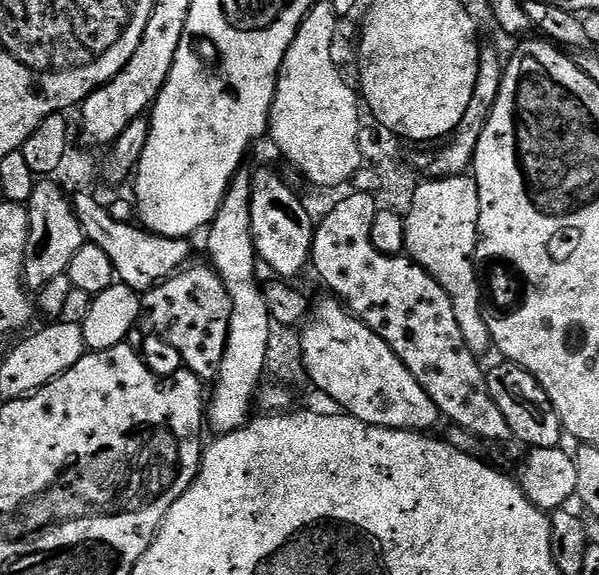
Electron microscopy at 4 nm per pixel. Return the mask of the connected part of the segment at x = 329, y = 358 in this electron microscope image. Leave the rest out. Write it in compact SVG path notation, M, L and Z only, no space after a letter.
M326 297L319 304L314 304L313 314L302 324L303 336L298 336L297 347L301 352L301 367L307 370L307 375L312 379L314 386L320 391L329 393L333 401L341 404L344 412L368 423L374 427L388 427L394 431L430 432L430 427L441 423L441 416L437 405L421 389L417 377L405 369L405 365L393 353L393 349L373 329L369 329L360 319L356 319L338 299Z

